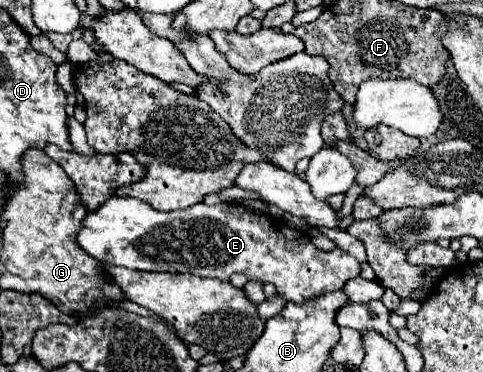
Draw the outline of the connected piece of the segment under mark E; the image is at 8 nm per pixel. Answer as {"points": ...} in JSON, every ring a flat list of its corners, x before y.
{"points":[[113,195,99,209,89,211,83,217,81,229,75,239,85,253,107,265,121,265,139,271,191,273,197,277,215,277,223,281,229,281,233,273,243,273,249,281,261,281,263,285,273,283,277,287,277,293,293,303,305,303,309,299,315,299,317,295,339,291,351,277,359,275,359,261,343,249,335,247,329,253,319,251,305,233,291,229,287,227,287,223,273,217,255,213,249,215,239,203,197,203,189,209,161,213,145,201]]}

